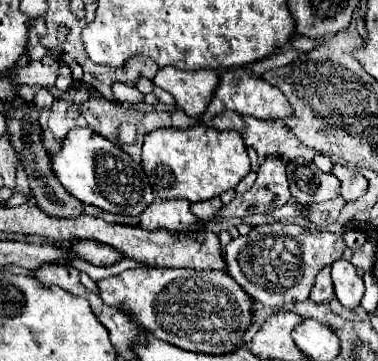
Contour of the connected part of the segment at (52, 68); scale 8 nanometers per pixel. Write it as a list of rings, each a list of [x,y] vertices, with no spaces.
[[[50,54],[38,62],[30,62],[28,66],[20,68],[16,80],[30,86],[54,86],[58,78],[58,60]]]

